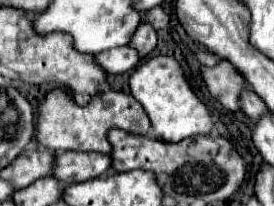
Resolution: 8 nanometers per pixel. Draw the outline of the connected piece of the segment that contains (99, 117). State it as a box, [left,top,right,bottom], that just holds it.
[36,88,150,154]

